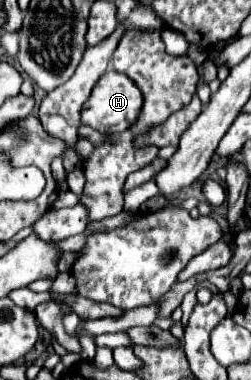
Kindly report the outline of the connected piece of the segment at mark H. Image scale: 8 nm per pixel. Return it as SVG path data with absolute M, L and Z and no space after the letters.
M107 70L95 84L89 100L85 102L81 110L81 122L95 128L101 134L119 134L119 132L125 132L137 120L141 106L143 106L143 94L137 88L137 84L131 82L121 72Z

